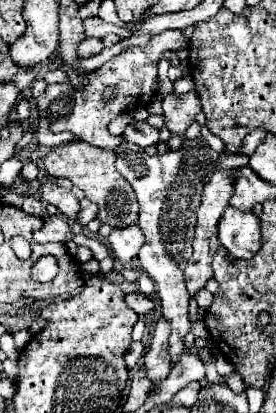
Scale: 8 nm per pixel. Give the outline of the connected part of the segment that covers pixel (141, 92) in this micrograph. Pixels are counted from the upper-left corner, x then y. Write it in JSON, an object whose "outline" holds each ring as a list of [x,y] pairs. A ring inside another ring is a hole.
{"outline":[[[166,30],[158,36],[154,36],[146,46],[132,46],[132,48],[116,54],[102,68],[98,68],[98,70],[90,72],[86,78],[82,78],[86,88],[76,88],[76,104],[74,104],[70,118],[64,120],[62,124],[52,124],[50,132],[58,134],[58,132],[68,130],[76,138],[80,138],[88,144],[118,150],[125,140],[118,139],[108,132],[108,122],[122,112],[134,112],[134,110],[146,108],[156,92],[156,76],[158,76],[156,66],[158,66],[158,60],[162,58],[164,50],[168,50],[168,48],[179,50],[186,44],[188,44],[188,40],[184,40],[180,30]]]}

